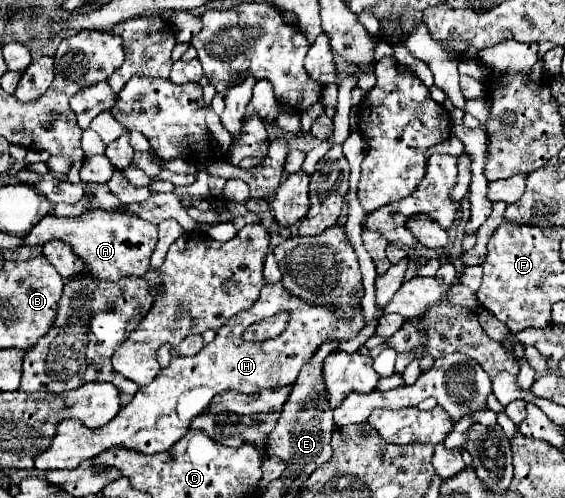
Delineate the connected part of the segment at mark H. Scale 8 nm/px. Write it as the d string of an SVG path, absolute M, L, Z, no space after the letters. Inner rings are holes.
M282 282L266 284L262 288L258 304L254 304L250 310L232 316L226 322L226 326L218 330L216 340L212 344L206 344L196 356L186 356L186 358L172 356L168 368L162 368L150 384L142 386L132 398L132 402L124 406L112 422L100 428L86 428L82 426L80 420L72 420L72 418L62 420L56 426L56 434L50 446L36 456L34 466L36 470L74 470L80 466L80 462L120 446L144 454L166 452L188 432L190 422L208 408L210 400L216 394L226 390L254 394L262 388L292 386L298 378L300 368L308 362L314 350L318 350L318 346L326 342L326 338L350 340L362 328L364 328L364 312L360 306L354 312L354 318L346 320L338 314L336 304L314 306L290 294L282 286ZM273 311L286 311L290 314L286 330L280 334L280 338L266 340L262 344L244 342L242 338L244 330L256 320L270 316Z

